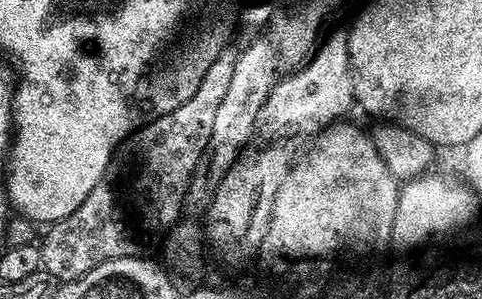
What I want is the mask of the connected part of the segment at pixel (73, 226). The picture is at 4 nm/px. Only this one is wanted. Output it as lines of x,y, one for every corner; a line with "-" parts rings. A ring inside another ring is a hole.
232,47
216,50
215,56
209,61
207,67
207,75
203,75
203,79
199,83
199,87
195,91
195,95
191,95
191,99
187,99
187,103
179,103
179,107
175,107
175,111
167,111
162,117
154,117
152,121
145,122
135,133
129,134
124,141
121,142
114,158
110,161
105,169
105,174
99,179
99,183
95,183
95,187
91,191
91,195
87,195
87,199
83,199
83,203
79,203
79,207
75,211
71,211
71,215
67,215
61,221
52,222
48,226
49,229
45,233
45,238
39,241
41,246
41,269
44,270
50,278
56,279
62,283
67,281
76,281
78,277
83,276
87,271
91,271
95,267
99,267
99,263
110,261
111,259
119,259
120,257
139,257
146,252
148,245
153,245
162,240
165,234
182,220
183,213
181,209
186,208
185,196
189,190
191,183
191,175
195,171
195,167
199,163
199,159
203,155
203,151
207,147
207,139
211,139
211,123
215,123
215,115
219,108
220,101
223,100
227,86
231,84
231,79
235,76
235,67
237,66
238,50

